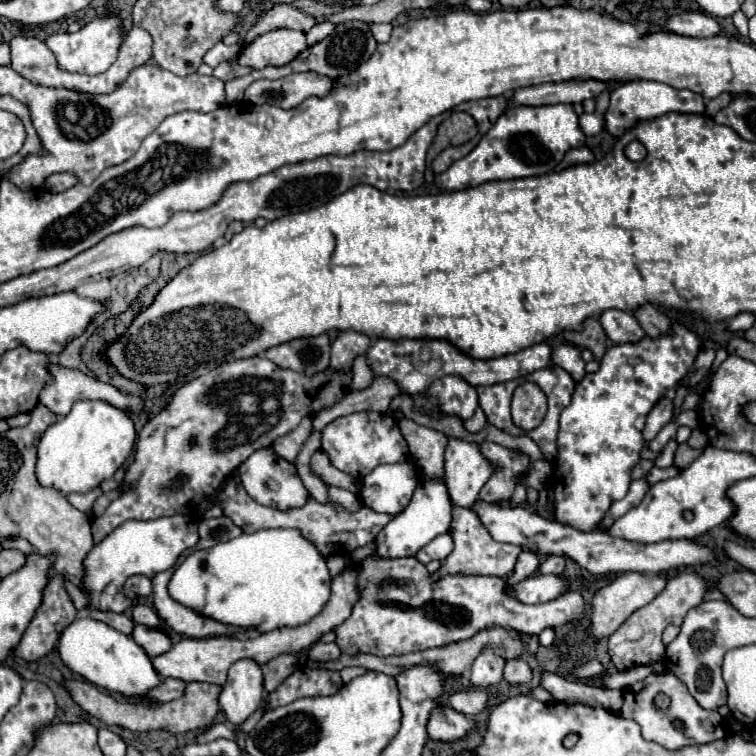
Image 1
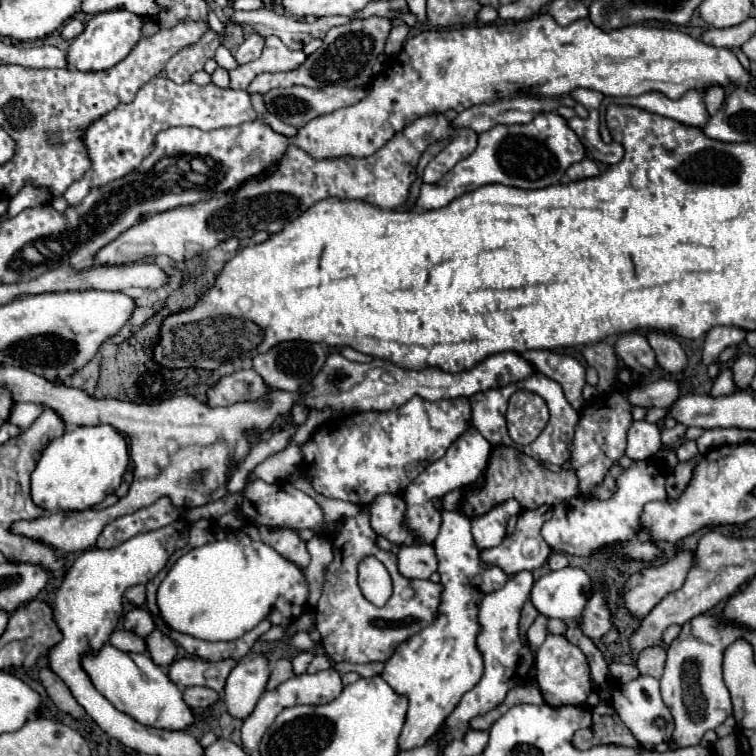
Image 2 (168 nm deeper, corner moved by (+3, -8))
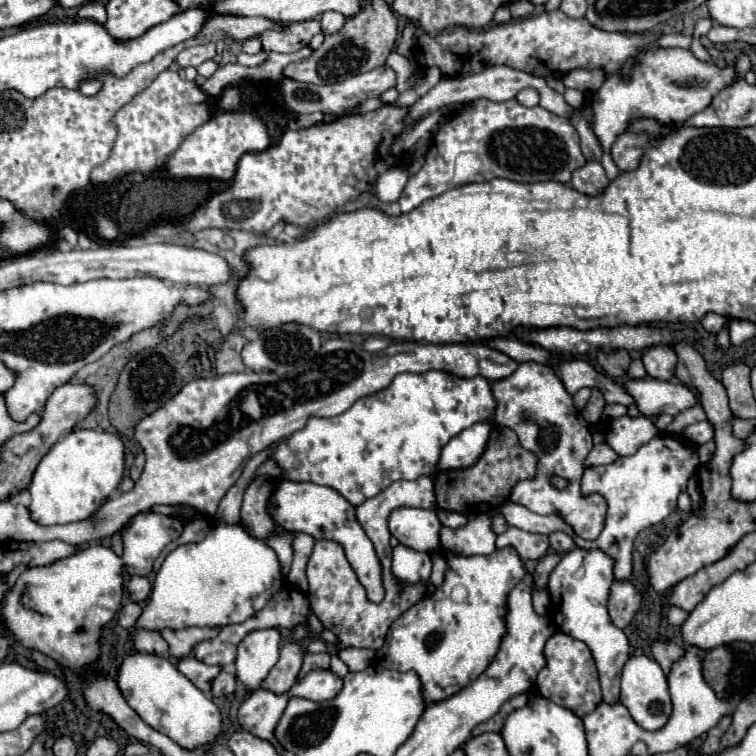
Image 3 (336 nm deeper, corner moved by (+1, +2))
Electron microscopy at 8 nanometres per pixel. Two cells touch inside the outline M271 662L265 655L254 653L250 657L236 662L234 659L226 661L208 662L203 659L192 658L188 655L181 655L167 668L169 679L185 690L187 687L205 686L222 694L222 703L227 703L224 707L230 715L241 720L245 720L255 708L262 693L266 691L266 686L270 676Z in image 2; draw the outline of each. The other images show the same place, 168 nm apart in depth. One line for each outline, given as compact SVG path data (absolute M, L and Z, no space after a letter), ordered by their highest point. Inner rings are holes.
M254 653L250 657L236 662L227 676L222 703L230 715L245 720L255 708L270 676L271 662L265 655Z
M183 654L166 671L169 679L179 689L185 690L187 687L205 686L222 694L227 676L235 664L234 659L208 662Z

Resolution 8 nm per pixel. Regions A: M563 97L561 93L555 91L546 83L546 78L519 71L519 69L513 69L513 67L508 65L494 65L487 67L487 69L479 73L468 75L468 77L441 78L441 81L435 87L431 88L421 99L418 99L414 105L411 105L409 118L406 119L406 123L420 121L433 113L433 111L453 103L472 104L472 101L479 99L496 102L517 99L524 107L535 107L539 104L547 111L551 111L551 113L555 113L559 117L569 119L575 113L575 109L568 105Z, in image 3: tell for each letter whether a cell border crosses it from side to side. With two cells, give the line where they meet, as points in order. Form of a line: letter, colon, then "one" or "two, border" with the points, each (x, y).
A: two, border (516, 98), (524, 88), (531, 87), (537, 94), (538, 103)

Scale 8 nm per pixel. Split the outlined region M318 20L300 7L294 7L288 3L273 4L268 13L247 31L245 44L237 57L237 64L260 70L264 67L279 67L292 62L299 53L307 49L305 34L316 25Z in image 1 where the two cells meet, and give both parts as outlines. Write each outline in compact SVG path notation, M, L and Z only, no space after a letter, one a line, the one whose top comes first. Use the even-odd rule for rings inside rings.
M288 3L273 4L268 13L256 22L245 35L245 44L254 41L256 37L274 29L291 29L306 34L319 19L306 13L300 7Z
M284 28L274 29L256 37L248 44L243 44L237 64L250 66L253 70L284 66L307 47L305 33Z

